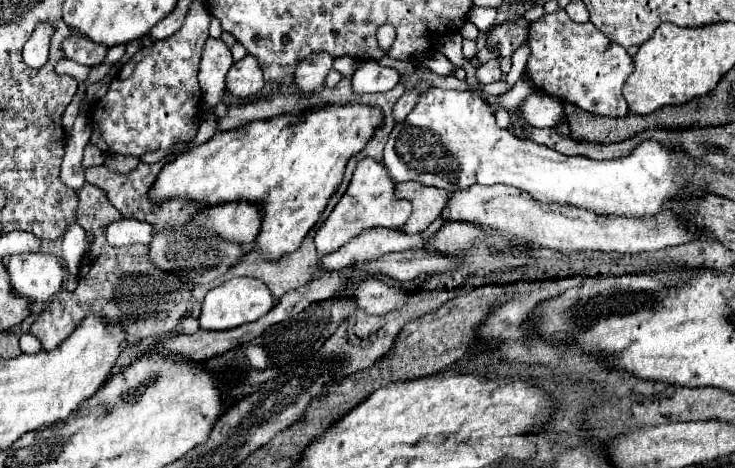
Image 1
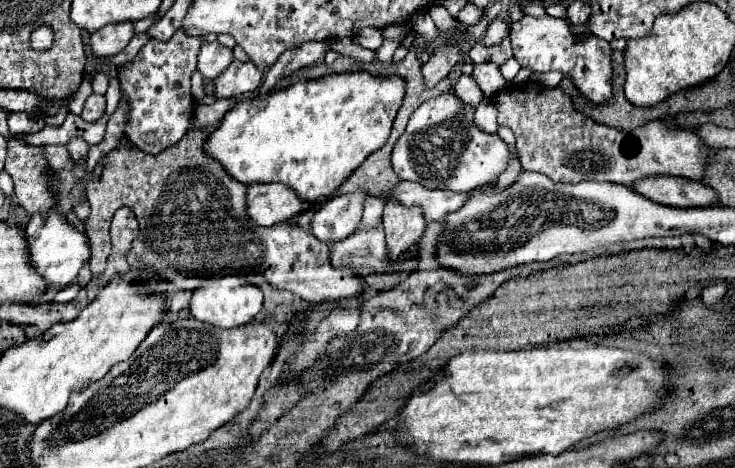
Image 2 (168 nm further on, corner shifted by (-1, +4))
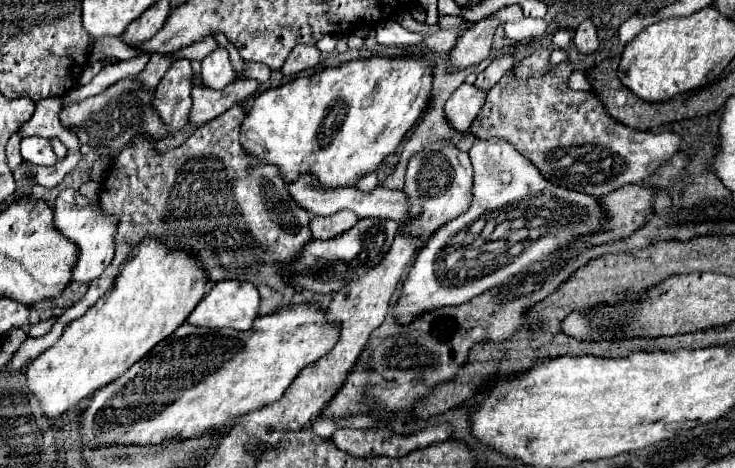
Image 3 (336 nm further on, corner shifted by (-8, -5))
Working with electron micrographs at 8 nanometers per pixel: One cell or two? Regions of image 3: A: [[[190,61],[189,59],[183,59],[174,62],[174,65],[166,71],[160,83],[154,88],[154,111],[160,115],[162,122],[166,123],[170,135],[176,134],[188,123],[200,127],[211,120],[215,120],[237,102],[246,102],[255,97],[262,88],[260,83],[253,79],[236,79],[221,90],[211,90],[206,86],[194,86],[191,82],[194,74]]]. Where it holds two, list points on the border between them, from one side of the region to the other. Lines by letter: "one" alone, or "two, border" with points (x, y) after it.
A: two, border (193, 85), (190, 91), (191, 104), (187, 115), (188, 122)

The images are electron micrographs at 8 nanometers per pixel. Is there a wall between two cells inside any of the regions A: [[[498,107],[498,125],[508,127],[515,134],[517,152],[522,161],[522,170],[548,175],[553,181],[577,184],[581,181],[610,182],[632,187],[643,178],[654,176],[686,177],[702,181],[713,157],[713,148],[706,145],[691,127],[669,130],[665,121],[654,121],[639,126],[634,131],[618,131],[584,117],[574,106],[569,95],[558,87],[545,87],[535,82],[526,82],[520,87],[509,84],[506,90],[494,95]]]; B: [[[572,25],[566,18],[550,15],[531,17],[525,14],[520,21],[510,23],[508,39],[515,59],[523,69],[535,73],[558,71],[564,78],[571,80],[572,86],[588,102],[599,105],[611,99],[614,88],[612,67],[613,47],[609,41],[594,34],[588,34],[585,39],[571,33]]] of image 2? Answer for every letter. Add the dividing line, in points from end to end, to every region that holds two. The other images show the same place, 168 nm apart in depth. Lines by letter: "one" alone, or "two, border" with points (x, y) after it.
A: one
B: one

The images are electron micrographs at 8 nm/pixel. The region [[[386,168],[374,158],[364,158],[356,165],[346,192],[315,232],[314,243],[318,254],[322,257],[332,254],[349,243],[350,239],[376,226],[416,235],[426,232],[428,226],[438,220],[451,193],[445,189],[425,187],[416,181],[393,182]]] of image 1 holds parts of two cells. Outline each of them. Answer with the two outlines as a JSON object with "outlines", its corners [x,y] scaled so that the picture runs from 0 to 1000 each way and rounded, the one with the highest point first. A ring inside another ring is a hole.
{"outlines":[[[[509,338],[493,340],[483,359],[479,385],[444,472],[437,476],[427,504],[433,543],[438,549],[454,541],[475,519],[476,511],[491,496],[512,483],[528,489],[547,485],[558,455],[561,436],[537,419],[537,389],[529,378],[527,357]]],[[[566,387],[537,389],[537,419],[561,436],[561,455],[547,485],[539,496],[554,502],[574,500],[582,491],[590,470],[596,470],[601,444],[605,442],[614,412],[605,404],[578,400]]]]}

